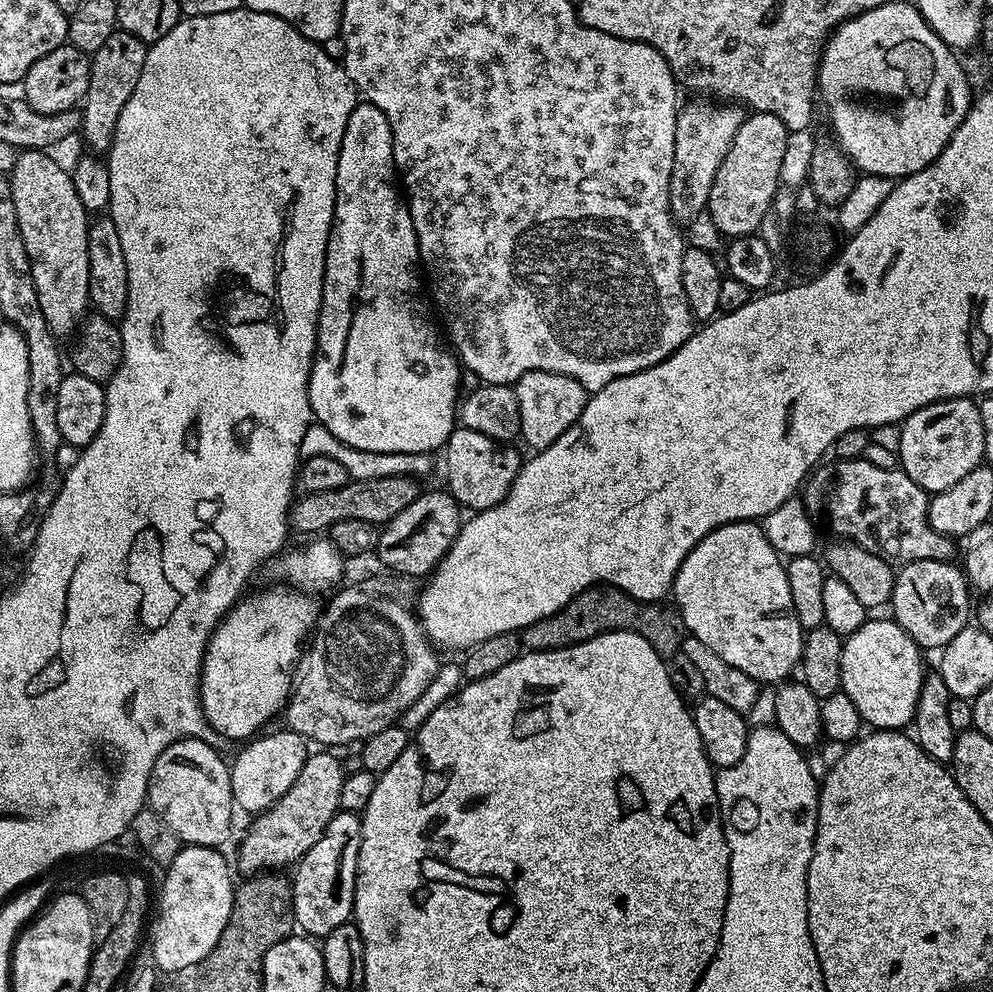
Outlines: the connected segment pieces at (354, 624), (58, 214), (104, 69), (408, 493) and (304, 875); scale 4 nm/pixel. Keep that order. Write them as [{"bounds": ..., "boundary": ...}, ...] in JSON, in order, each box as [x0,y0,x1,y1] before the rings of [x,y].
[{"bounds":[282,574,441,746],"boundary":[[[392,574],[384,575],[388,576],[368,576],[349,588],[341,587],[341,592],[325,608],[323,605],[303,649],[298,679],[282,709],[282,717],[288,723],[285,724],[287,731],[296,732],[305,741],[312,743],[313,740],[316,746],[355,745],[378,734],[378,730],[393,727],[418,694],[430,686],[434,674],[440,669],[441,657],[436,657],[437,649],[425,636],[414,611],[413,581]]]},{"bounds":[10,149,90,338],"boundary":[[[38,149],[21,151],[14,162],[14,170],[10,174],[10,183],[12,185],[12,197],[14,198],[14,210],[18,218],[18,230],[22,234],[22,242],[26,246],[26,254],[30,258],[30,270],[32,271],[34,290],[38,294],[38,306],[42,306],[42,315],[46,317],[46,326],[50,326],[50,330],[56,337],[64,338],[64,336],[68,335],[71,337],[73,333],[81,327],[82,321],[85,319],[86,313],[90,308],[90,301],[88,299],[88,291],[90,290],[90,254],[86,246],[90,214],[82,206],[82,198],[78,198],[78,190],[72,181],[71,171],[69,171],[67,167],[64,169],[63,166],[50,155],[52,154]]]},{"bounds":[79,31,149,154],"boundary":[[[116,31],[110,34],[109,40],[91,53],[90,82],[88,93],[82,101],[83,116],[79,135],[84,135],[84,144],[89,153],[106,154],[112,149],[112,135],[118,126],[118,114],[122,114],[122,106],[130,102],[130,94],[134,94],[134,86],[138,86],[138,77],[142,75],[142,66],[146,62],[149,45],[143,40],[134,38],[129,32]]]},{"bounds":[288,476,422,534],"boundary":[[[379,476],[369,480],[349,479],[346,486],[338,486],[338,490],[322,490],[321,492],[309,492],[293,499],[292,506],[288,510],[288,527],[293,533],[312,532],[308,534],[320,534],[332,527],[334,522],[346,522],[346,518],[358,518],[358,522],[370,522],[377,526],[388,524],[414,498],[418,498],[422,491],[419,479],[407,476]]]},{"bounds":[291,811,360,938],"boundary":[[[339,811],[326,826],[322,838],[295,865],[291,873],[292,913],[309,937],[323,938],[335,927],[349,923],[353,915],[352,903],[356,893],[356,863],[360,849],[360,816]]]}]

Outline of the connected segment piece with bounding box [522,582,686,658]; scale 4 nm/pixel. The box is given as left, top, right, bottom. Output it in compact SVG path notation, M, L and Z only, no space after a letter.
M601 582L593 584L592 587L579 592L574 598L570 598L570 602L566 602L566 606L562 606L562 610L558 610L554 615L526 626L522 630L522 644L530 652L548 652L552 648L569 648L575 644L581 644L590 638L601 636L603 632L633 632L638 634L642 638L646 638L646 642L650 642L650 646L654 646L654 650L659 656L665 658L671 658L683 649L686 635L684 619L671 603L653 602L648 598L631 596L615 583Z

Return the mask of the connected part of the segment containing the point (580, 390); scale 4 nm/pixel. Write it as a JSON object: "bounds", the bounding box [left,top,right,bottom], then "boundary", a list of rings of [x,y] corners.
{"bounds":[514,370,590,450],"boundary":[[[546,370],[522,374],[522,378],[516,381],[514,387],[518,398],[520,436],[532,450],[539,450],[558,442],[558,438],[562,438],[562,434],[566,434],[566,430],[570,430],[570,426],[578,422],[590,395],[574,378]]]}

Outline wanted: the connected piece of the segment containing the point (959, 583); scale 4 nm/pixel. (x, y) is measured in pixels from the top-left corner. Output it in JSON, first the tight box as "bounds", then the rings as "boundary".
{"bounds":[890,560,970,650],"boundary":[[[915,560],[903,565],[896,572],[890,601],[891,619],[895,620],[921,649],[943,650],[958,634],[958,630],[969,627],[970,604],[968,608],[970,585],[963,567],[947,560]]]}

